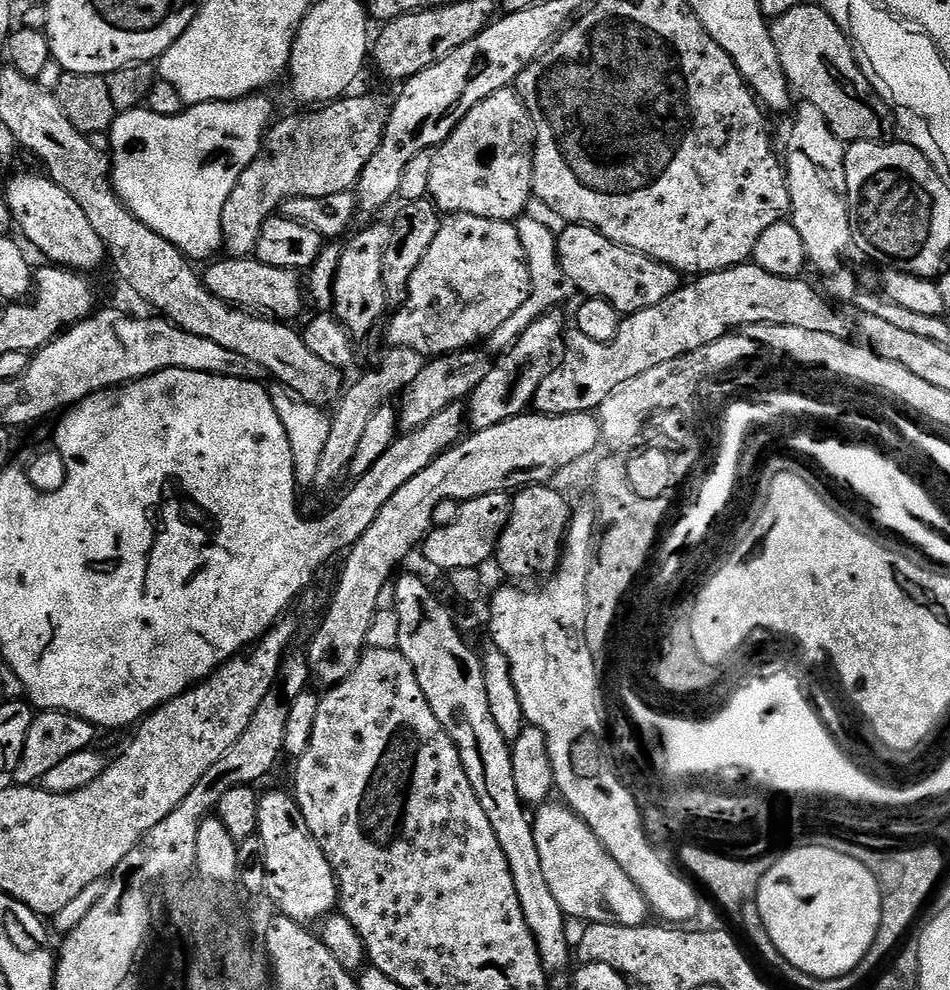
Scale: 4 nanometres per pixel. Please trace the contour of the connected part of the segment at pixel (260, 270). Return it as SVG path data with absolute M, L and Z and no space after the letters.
M255 258L220 259L213 259L207 265L209 268L203 269L202 272L203 282L210 294L222 298L227 304L235 304L237 308L251 310L257 314L271 314L281 322L291 321L291 316L299 314L300 307L304 304L305 293L302 291L301 277L299 280L296 277L299 275L293 269L266 266Z

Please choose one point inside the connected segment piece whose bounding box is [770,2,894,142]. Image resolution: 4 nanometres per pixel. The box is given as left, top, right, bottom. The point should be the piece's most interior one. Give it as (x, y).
(819, 59)

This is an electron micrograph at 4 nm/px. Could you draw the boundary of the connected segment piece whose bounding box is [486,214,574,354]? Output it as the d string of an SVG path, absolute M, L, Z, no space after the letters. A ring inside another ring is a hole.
M527 214L518 217L514 221L514 225L528 259L532 293L526 298L526 302L523 302L522 306L486 340L486 346L489 348L487 351L492 354L506 351L518 338L518 334L522 334L522 330L526 330L526 326L530 326L530 322L534 322L543 312L559 309L563 300L568 300L574 296L572 284L566 278L566 274L556 257L557 233L546 230L546 226L541 226L536 219L530 218Z

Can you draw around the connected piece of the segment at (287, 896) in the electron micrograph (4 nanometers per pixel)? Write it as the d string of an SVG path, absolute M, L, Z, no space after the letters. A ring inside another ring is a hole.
M291 791L263 793L258 799L256 827L266 866L264 892L276 903L275 911L305 926L311 925L311 920L333 915L338 908L336 876L319 842L310 834L295 795Z

